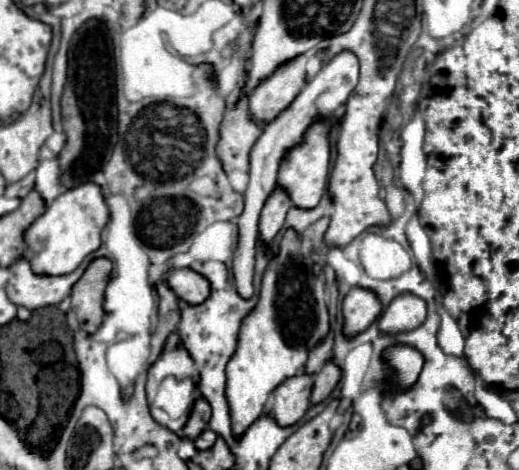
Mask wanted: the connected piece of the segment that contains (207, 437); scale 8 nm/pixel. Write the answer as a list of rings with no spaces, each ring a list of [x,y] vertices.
[[[205,429],[205,431],[195,439],[195,447],[197,447],[197,449],[209,449],[209,447],[213,447],[215,439],[217,439],[217,435],[215,435],[211,429]]]

